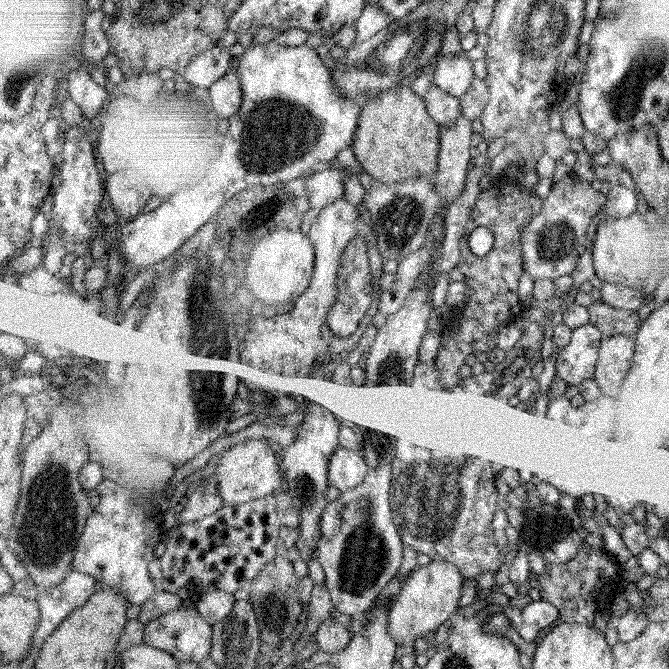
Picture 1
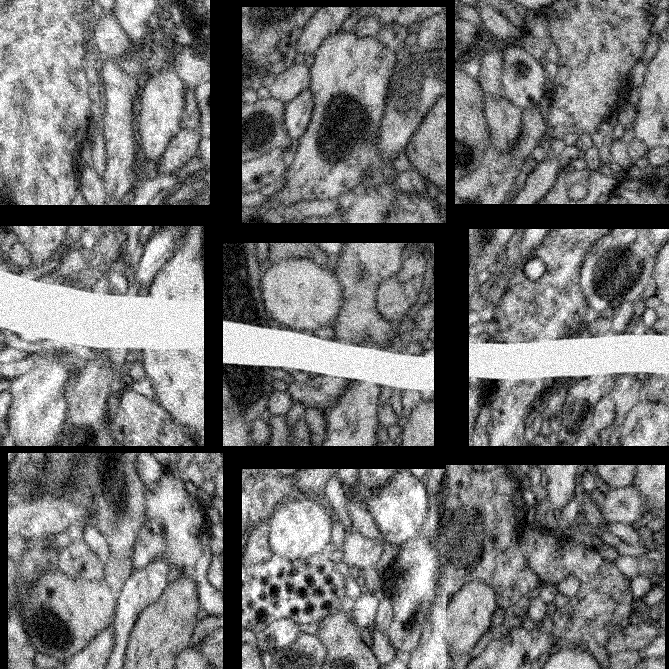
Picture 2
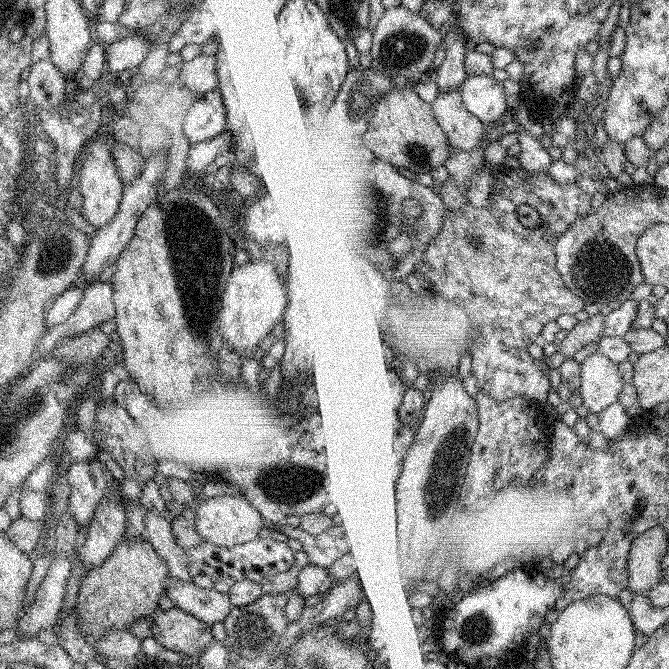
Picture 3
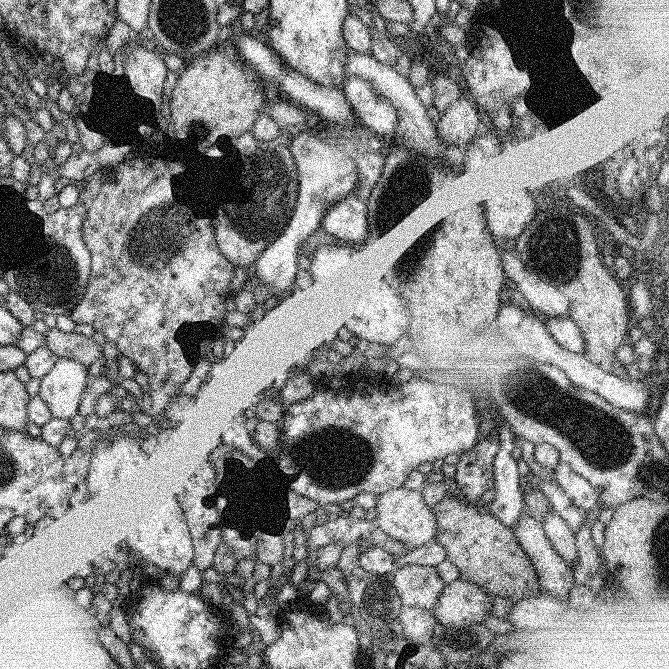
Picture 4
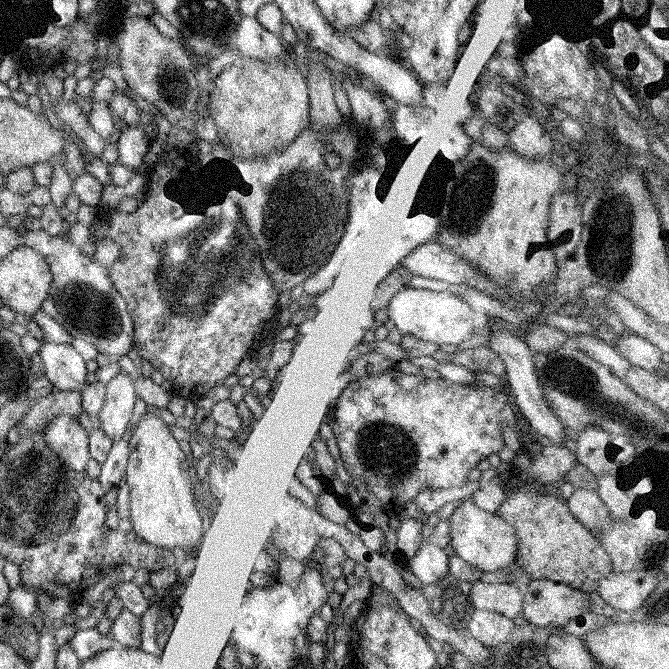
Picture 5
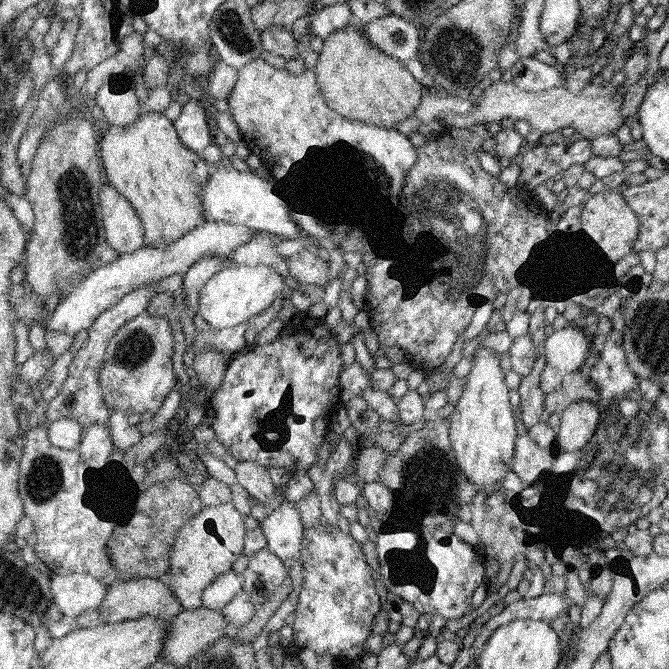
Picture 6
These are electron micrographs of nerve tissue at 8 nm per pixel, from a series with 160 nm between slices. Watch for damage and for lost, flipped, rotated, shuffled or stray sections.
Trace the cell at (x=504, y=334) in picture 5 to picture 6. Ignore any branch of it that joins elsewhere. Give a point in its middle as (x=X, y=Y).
(x=193, y=279)

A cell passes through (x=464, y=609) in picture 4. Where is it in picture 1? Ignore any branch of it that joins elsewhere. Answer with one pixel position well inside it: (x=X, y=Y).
(x=182, y=632)

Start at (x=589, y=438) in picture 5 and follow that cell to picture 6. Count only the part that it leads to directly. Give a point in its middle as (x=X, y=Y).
(x=79, y=399)

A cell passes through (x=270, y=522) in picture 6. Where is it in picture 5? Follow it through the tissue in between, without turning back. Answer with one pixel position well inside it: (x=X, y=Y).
(x=430, y=564)

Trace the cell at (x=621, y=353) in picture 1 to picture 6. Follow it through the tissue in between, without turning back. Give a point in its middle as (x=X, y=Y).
(x=577, y=424)

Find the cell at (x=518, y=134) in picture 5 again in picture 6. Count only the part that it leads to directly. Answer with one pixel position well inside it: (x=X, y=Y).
(x=119, y=102)

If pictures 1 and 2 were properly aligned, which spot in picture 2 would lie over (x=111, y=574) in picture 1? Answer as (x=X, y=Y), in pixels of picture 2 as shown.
(x=179, y=583)

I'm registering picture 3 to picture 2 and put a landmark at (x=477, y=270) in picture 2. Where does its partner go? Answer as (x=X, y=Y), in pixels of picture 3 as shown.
(x=448, y=247)

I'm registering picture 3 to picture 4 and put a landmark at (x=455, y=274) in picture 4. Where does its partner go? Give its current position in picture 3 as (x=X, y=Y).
(x=149, y=272)

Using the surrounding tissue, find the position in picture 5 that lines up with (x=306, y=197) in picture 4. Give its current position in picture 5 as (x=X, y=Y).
(x=344, y=230)

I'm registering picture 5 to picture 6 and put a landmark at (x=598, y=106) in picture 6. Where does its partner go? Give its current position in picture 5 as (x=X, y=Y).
(x=34, y=124)

